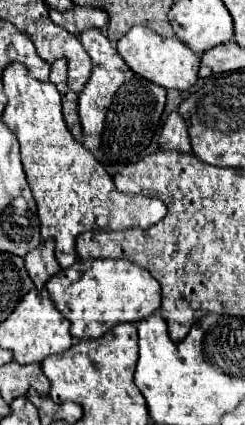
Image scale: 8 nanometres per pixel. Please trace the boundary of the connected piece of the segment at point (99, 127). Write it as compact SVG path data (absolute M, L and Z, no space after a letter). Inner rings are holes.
M97 28L79 34L79 40L93 60L93 72L79 94L79 116L83 126L83 144L101 164L133 162L151 142L165 108L165 88L137 76L109 38Z

